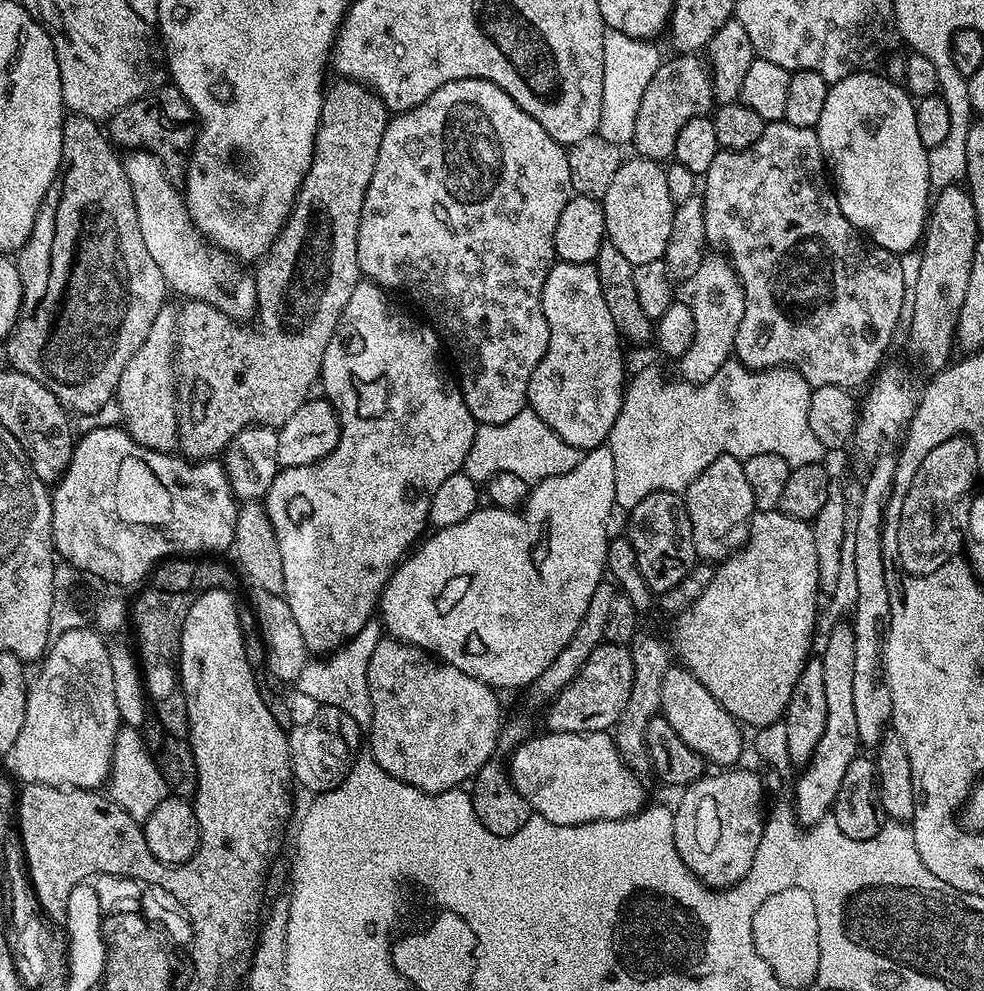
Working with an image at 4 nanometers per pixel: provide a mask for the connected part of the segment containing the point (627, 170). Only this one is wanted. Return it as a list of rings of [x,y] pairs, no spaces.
[[[643,158],[631,159],[625,159],[621,163],[602,203],[607,243],[618,246],[620,253],[626,257],[626,262],[635,266],[664,259],[676,205],[672,203],[670,190],[666,186],[665,165]]]

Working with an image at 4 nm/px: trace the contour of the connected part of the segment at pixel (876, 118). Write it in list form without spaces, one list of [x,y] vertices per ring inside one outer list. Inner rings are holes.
[[[872,70],[851,72],[829,87],[826,106],[822,106],[822,118],[818,118],[816,123],[816,137],[834,181],[836,201],[845,218],[871,243],[887,252],[905,254],[921,243],[926,215],[930,210],[929,149],[925,148],[922,138],[918,138],[916,106],[907,88],[887,75],[879,72],[879,76],[868,71]]]

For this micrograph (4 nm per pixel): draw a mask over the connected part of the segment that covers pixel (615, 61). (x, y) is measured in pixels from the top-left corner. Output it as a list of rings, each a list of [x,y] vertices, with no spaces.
[[[608,28],[602,38],[602,114],[598,135],[606,138],[606,142],[627,145],[634,134],[634,118],[638,118],[638,102],[642,102],[642,94],[646,94],[646,86],[650,86],[650,78],[662,63],[662,55],[655,48],[652,40],[630,38],[630,34],[622,34],[618,30]]]

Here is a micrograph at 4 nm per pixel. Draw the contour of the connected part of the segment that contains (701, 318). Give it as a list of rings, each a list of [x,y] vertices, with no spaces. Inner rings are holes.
[[[705,255],[698,270],[690,279],[692,300],[690,307],[694,314],[694,342],[690,350],[678,357],[679,375],[687,383],[702,384],[729,363],[736,346],[738,326],[744,313],[744,291],[731,263],[723,255]]]

